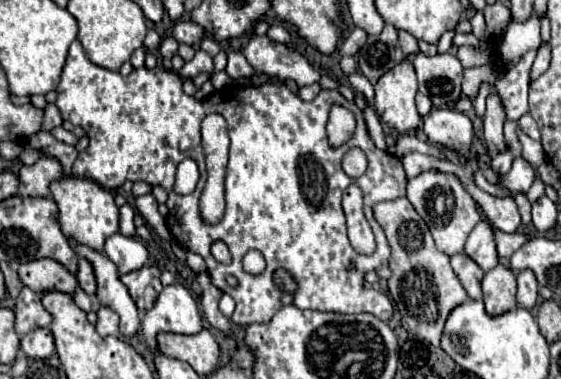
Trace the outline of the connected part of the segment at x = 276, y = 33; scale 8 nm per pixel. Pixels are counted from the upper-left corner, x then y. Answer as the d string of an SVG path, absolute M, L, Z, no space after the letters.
M272 25L272 27L268 29L268 37L270 37L272 41L286 41L286 45L290 45L290 33L288 33L288 29L282 27L282 25Z

